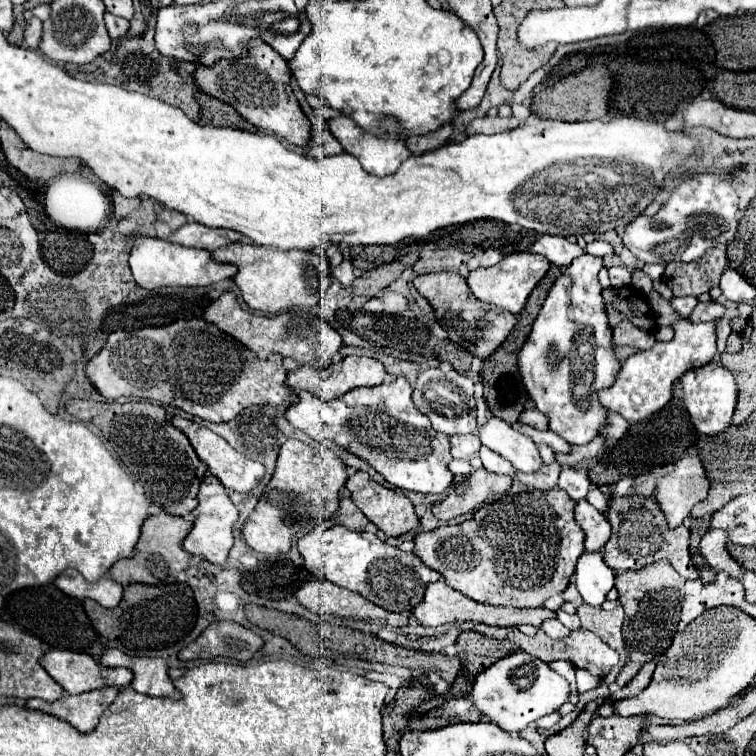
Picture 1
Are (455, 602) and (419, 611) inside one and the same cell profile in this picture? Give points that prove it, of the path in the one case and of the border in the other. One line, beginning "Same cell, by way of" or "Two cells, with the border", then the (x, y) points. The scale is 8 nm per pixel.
Same cell, by way of (438, 603)

